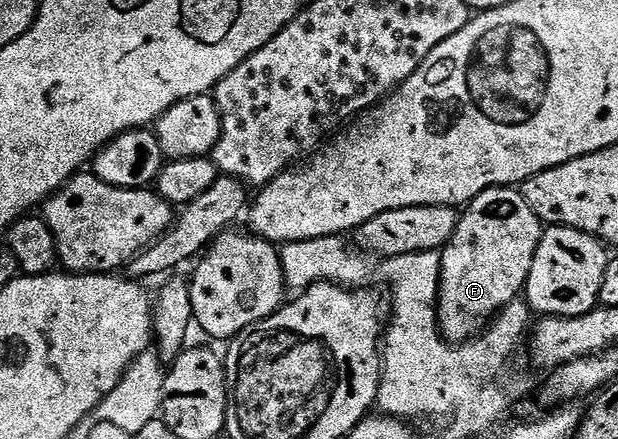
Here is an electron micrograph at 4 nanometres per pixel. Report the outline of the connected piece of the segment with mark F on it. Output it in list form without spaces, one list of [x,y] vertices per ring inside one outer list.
[[[519,188],[487,189],[468,202],[459,214],[456,230],[440,253],[436,324],[439,325],[445,341],[469,341],[471,337],[477,336],[505,305],[521,296],[530,275],[530,267],[534,263],[534,251],[540,242],[541,232],[542,222],[538,215],[534,215],[534,211],[530,211],[530,203],[526,203]]]

